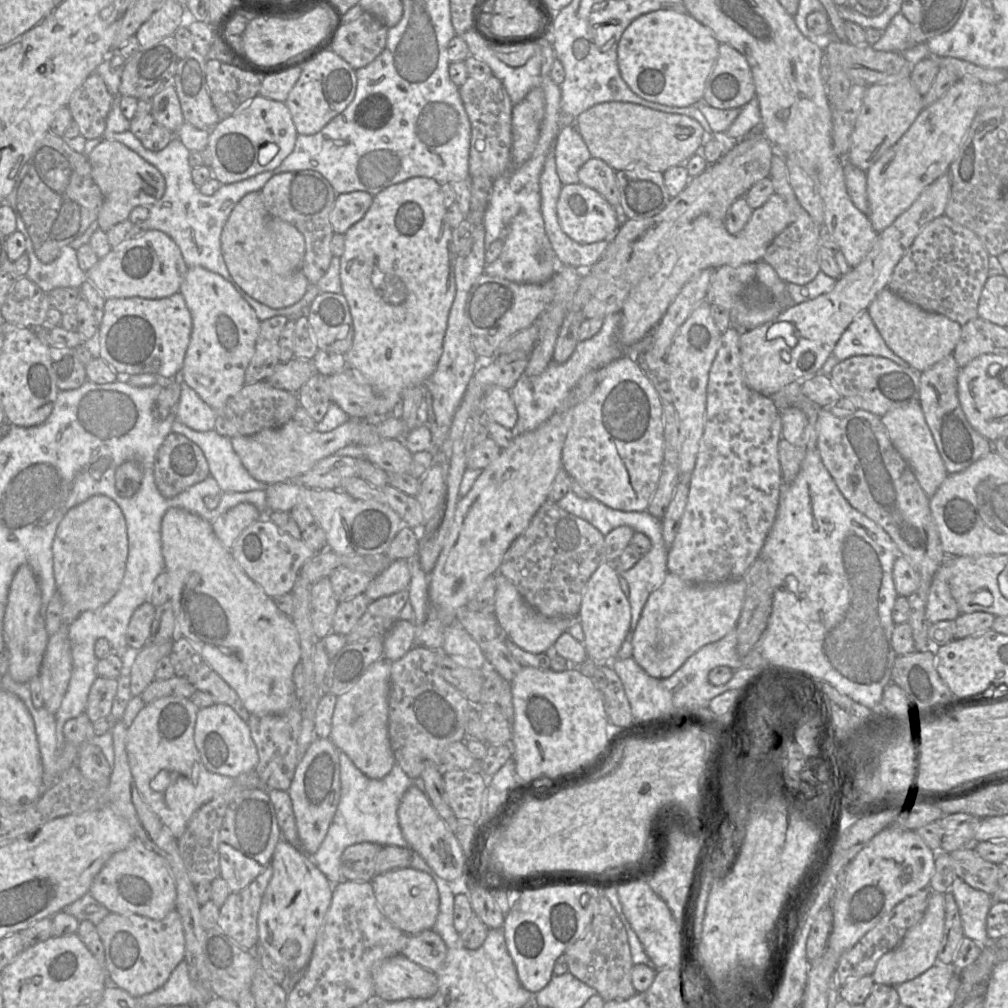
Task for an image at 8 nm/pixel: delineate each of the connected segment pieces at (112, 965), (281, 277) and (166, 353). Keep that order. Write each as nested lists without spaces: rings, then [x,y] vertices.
[[[176,909],[160,921],[139,915],[109,913],[96,925],[96,929],[105,951],[108,981],[134,998],[161,988],[173,970],[184,961],[184,929]]]
[[[261,191],[246,194],[236,204],[223,227],[221,246],[228,271],[237,285],[269,308],[294,305],[310,286],[302,272],[305,256],[303,234],[292,224],[268,213]]]
[[[180,292],[160,299],[106,299],[95,354],[119,376],[154,374],[161,379],[180,378],[191,333],[192,316]]]

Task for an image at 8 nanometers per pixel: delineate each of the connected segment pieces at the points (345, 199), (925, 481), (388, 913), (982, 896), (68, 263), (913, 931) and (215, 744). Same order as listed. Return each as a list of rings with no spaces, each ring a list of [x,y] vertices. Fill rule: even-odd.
[[[364,191],[338,194],[330,212],[330,223],[334,233],[345,234],[351,226],[360,221],[372,205],[373,198]]]
[[[919,401],[888,411],[881,417],[881,421],[890,441],[914,472],[923,491],[929,498],[932,497],[947,477],[948,472],[926,423]]]
[[[411,867],[389,870],[370,882],[377,905],[389,922],[405,934],[432,929],[439,912],[439,892],[434,879]]]
[[[957,876],[950,891],[959,909],[964,936],[975,941],[981,948],[990,945],[986,918],[993,904],[991,895],[971,887]]]
[[[27,162],[19,171],[11,193],[1,203],[7,204],[12,208],[16,216],[17,230],[21,232],[25,238],[25,252],[30,261],[26,277],[37,284],[46,293],[55,288],[79,288],[88,278],[87,273],[79,267],[76,250],[67,245],[61,249],[58,257],[48,264],[42,263],[34,252],[31,238],[16,204],[18,188],[28,171],[29,163]]]
[[[932,891],[922,920],[908,929],[900,944],[884,954],[872,974],[874,983],[897,986],[912,980],[932,967],[938,958],[945,926],[944,893]]]
[[[216,703],[198,710],[194,742],[205,768],[216,774],[236,778],[243,773],[255,771],[259,762],[248,723],[227,704]]]

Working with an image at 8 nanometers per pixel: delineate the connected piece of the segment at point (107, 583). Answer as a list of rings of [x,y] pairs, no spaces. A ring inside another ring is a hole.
[[[94,495],[71,508],[56,529],[52,553],[56,591],[63,603],[74,605],[81,612],[105,605],[120,587],[128,556],[126,522],[119,506],[105,495]]]

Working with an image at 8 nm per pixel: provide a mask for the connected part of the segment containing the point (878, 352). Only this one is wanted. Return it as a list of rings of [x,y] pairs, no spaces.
[[[863,310],[857,314],[841,335],[832,354],[840,362],[852,356],[873,355],[888,358],[901,367],[911,368],[905,360],[897,356],[886,345],[868,310]]]

